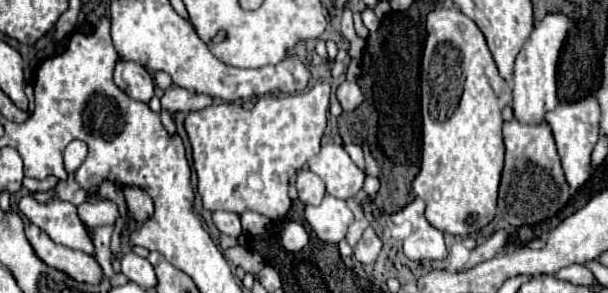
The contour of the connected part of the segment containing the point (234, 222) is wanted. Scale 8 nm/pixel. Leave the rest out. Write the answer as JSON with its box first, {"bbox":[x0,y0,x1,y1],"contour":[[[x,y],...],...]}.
{"bbox":[212,210,240,238],"contour":[[[218,210],[218,212],[212,212],[212,222],[216,224],[216,228],[226,234],[226,236],[232,236],[232,238],[238,238],[240,236],[240,216],[234,214],[234,212],[224,212],[224,210]]]}

